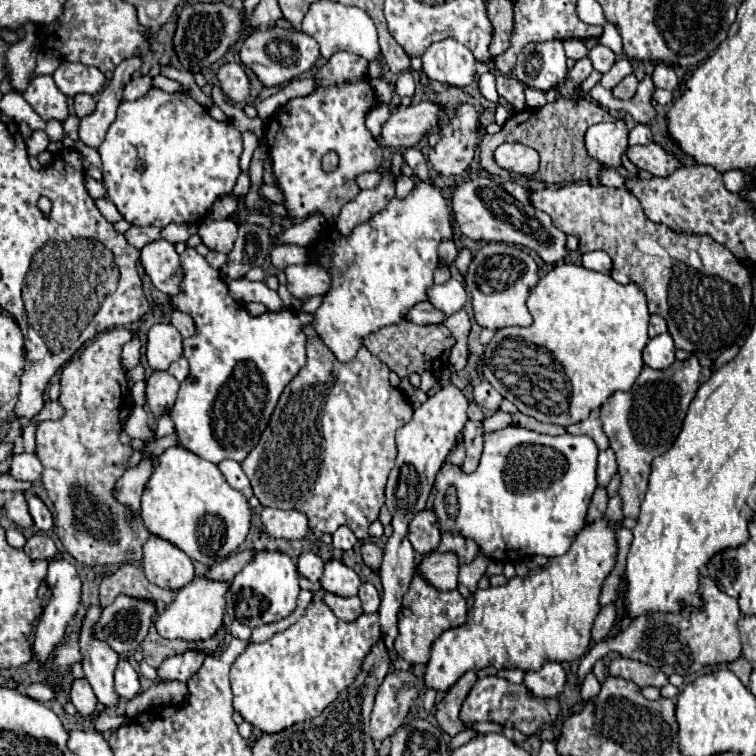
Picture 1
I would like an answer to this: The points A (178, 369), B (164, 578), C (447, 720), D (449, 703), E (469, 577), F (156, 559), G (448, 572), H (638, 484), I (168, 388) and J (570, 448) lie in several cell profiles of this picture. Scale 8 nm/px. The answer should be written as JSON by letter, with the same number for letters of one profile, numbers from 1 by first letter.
{"A":1,"B":2,"C":3,"D":3,"E":4,"F":2,"G":5,"H":6,"I":7,"J":8}

